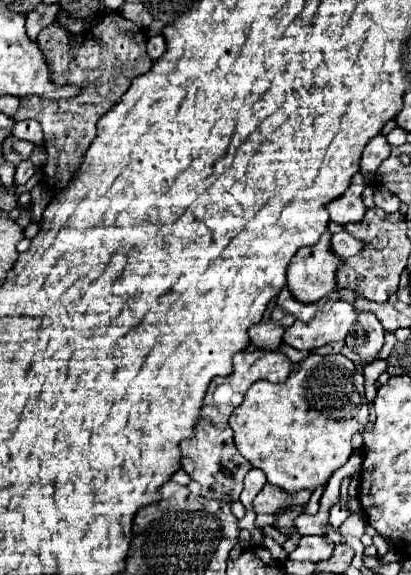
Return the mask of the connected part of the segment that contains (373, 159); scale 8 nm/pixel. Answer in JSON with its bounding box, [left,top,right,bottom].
[361,134,391,178]

